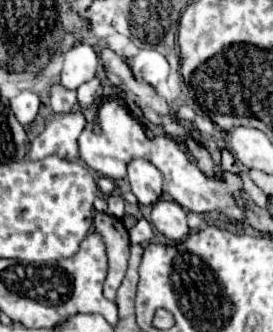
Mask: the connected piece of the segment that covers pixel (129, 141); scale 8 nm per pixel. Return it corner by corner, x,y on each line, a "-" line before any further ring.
109,96
99,104
95,124
99,130
83,130
83,134
79,136
79,156
93,170
101,172
107,178
119,180
127,176
127,162
131,162
131,158
147,158
147,162
161,170
163,178
167,180
167,192
171,194
171,198
187,212
203,214
217,210
235,224
243,224
247,220
243,208
237,204
243,192
243,180
239,174
223,170
223,178
207,178
207,174
199,170
197,162
187,154
185,146
179,140
167,134
149,138
141,122
127,110
127,106
119,98

